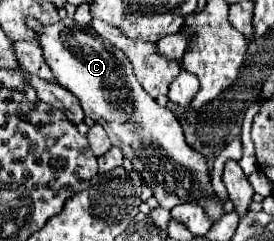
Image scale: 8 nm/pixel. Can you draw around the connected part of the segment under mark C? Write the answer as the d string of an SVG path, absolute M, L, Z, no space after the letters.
M26 17L26 27L34 31L56 83L74 93L80 99L84 113L106 129L112 145L120 147L134 169L142 173L142 179L154 191L154 197L162 207L172 209L176 203L198 203L212 223L224 217L224 203L212 189L208 159L186 143L178 117L168 107L160 107L142 89L130 61L118 47L98 37L90 23L80 25L70 17L52 25Z

